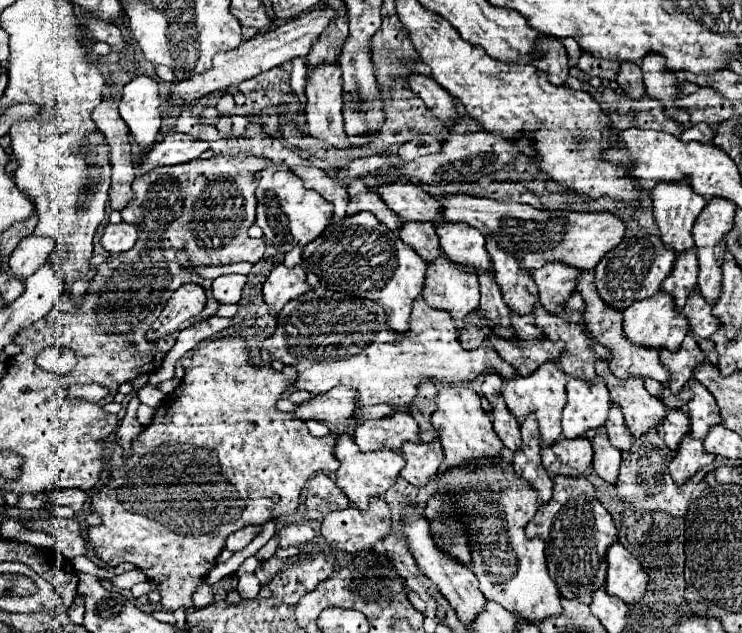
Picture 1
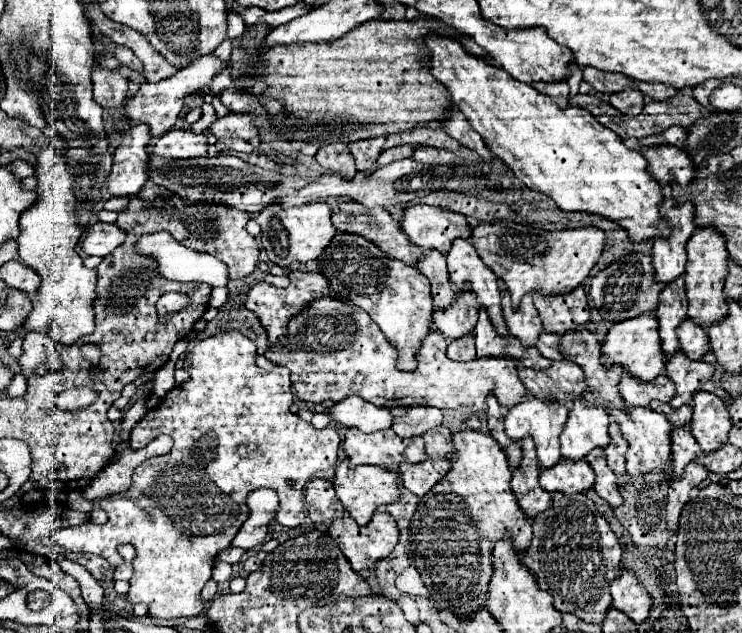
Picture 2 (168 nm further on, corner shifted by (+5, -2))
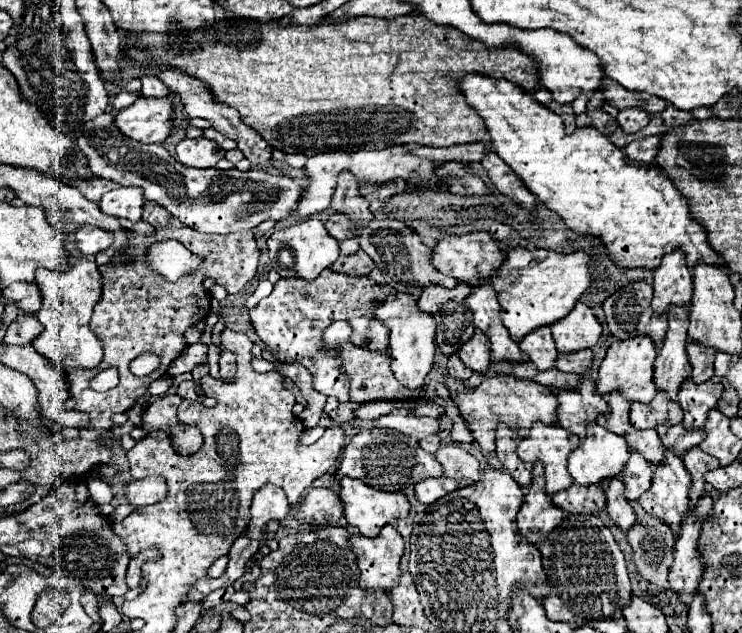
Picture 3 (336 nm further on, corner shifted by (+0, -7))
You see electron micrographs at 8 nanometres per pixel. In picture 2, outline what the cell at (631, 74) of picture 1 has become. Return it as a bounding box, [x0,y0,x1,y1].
[609,89,645,117]

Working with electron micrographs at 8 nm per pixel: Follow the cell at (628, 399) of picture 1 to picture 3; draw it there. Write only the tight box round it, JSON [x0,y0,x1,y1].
[640,448,690,534]

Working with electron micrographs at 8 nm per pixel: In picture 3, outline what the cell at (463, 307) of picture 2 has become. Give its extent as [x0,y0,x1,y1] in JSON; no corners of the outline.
[458,330,490,372]

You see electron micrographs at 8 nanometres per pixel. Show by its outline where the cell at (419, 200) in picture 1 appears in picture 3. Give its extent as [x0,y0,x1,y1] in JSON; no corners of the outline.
[432,230,504,286]

